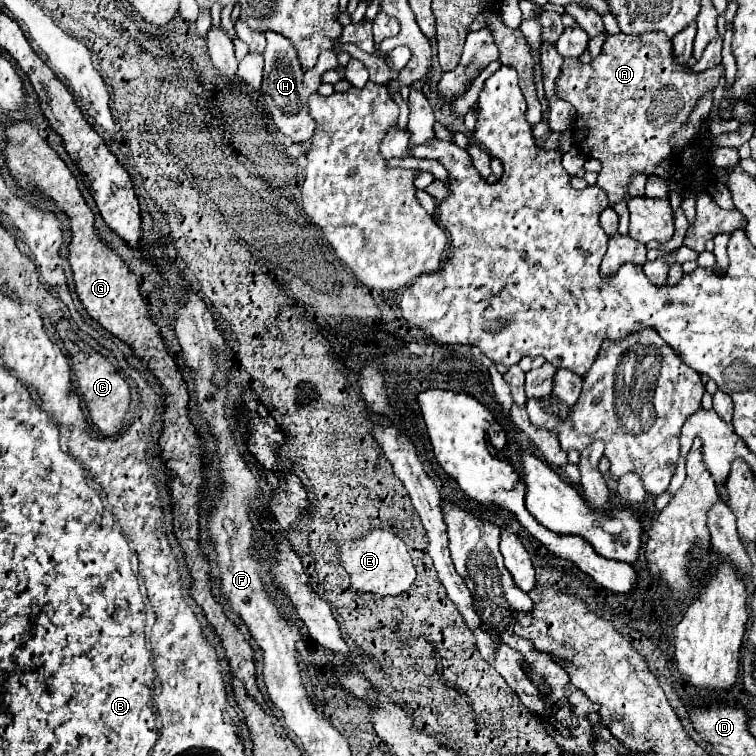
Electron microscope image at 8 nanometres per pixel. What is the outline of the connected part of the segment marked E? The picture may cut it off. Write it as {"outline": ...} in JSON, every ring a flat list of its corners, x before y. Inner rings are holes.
{"outline":[[372,529,360,541,346,541,344,545,338,545,338,559,350,575,350,585,360,593,394,597,406,593,416,579,416,571,404,541,384,529]]}

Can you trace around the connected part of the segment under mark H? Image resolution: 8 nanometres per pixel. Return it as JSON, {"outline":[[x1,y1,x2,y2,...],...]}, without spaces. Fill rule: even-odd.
{"outline":[[266,31,264,35,268,45,264,51,264,75,262,75,262,85,256,101,266,111,266,121,270,123,270,127,276,127,290,143,308,141,314,135,314,119,310,119,308,115,308,97,310,93,316,93,316,89,320,87,322,73,336,67,336,71,342,71,344,75,344,67,337,67,340,66,337,56,334,50,329,49,320,54,313,69,304,72,290,39,274,31]]}

